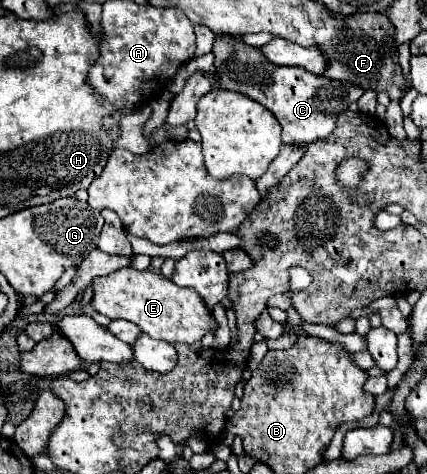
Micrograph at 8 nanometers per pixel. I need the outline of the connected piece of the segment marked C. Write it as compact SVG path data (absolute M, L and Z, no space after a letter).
M215 35L211 53L215 55L213 65L219 87L247 95L267 107L283 127L285 145L305 147L317 139L329 137L335 129L337 115L349 107L349 99L353 101L353 93L357 93L347 81L313 75L303 67L271 65L271 61L263 57L261 47L247 45L233 35Z

